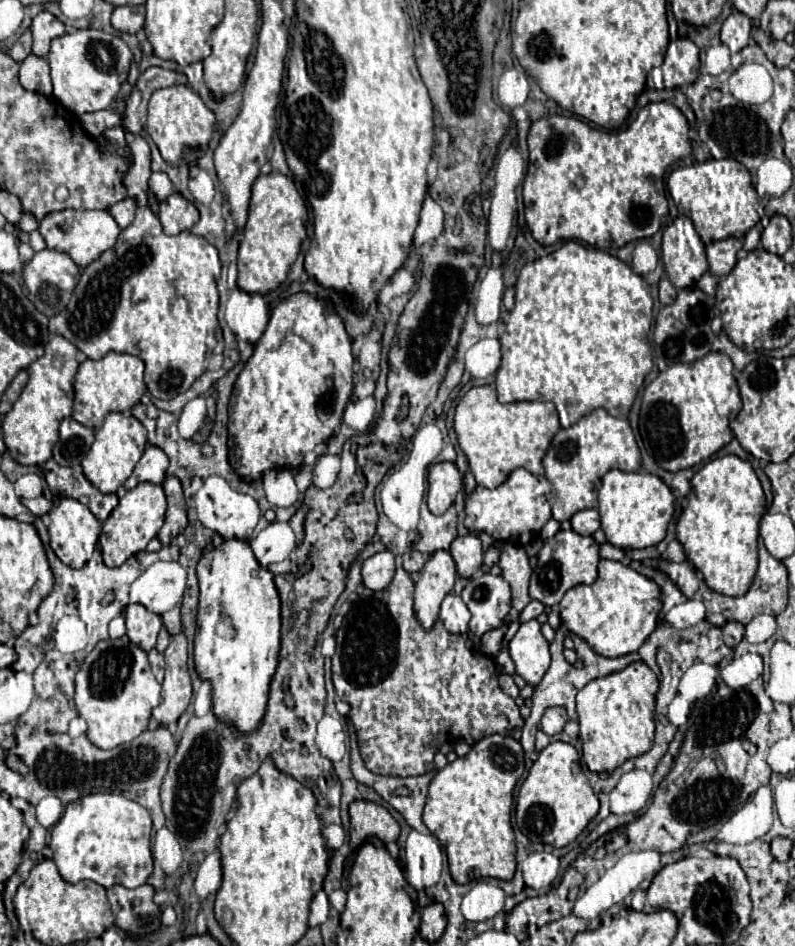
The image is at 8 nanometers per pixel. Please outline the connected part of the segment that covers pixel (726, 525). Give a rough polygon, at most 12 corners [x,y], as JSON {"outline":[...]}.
{"outline":[[709,460],[677,540],[709,588],[743,596],[757,572],[761,482]]}

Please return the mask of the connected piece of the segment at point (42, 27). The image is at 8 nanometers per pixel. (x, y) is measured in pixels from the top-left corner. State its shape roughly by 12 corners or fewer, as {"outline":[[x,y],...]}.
{"outline":[[43,10],[33,18],[33,54],[45,58],[65,26]]}

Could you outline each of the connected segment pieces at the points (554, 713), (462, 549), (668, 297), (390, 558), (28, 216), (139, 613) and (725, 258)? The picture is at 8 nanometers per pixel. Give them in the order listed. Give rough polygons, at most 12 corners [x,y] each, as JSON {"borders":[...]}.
{"borders":[[[551,706],[541,718],[545,734],[559,734],[567,722],[563,706]],[[475,534],[457,536],[449,552],[463,578],[483,566],[483,544]],[[661,278],[659,300],[671,304],[677,298],[675,286],[669,278]],[[377,552],[363,562],[363,584],[383,590],[395,574],[393,552]],[[23,212],[17,228],[23,232],[37,230],[39,222],[31,212]],[[145,606],[125,610],[127,636],[149,652],[163,626]],[[741,240],[711,242],[707,262],[711,274],[729,274],[737,262]]]}

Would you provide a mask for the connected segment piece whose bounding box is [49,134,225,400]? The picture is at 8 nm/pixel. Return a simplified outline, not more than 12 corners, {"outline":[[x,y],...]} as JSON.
{"outline":[[139,198],[117,244],[49,320],[87,358],[139,356],[175,398],[223,352],[217,248]]}

